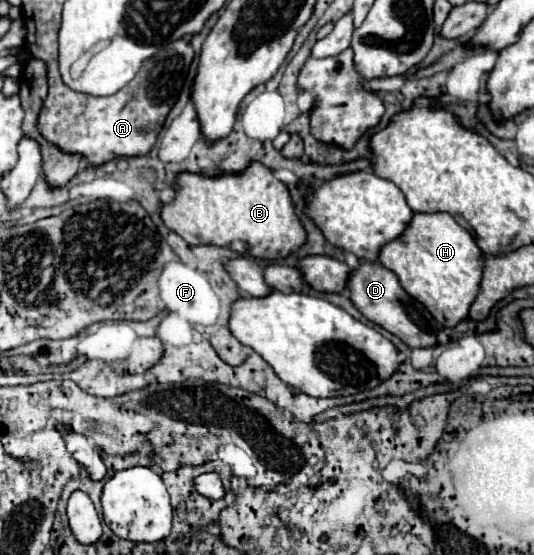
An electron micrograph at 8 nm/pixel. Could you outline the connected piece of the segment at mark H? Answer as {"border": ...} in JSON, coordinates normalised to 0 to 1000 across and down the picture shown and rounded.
{"border":[[[833,382],[777,386],[758,422],[717,443],[710,472],[747,501],[762,530],[788,544],[822,584],[852,591],[878,569],[878,555],[893,537],[908,454],[893,443],[886,422],[860,407],[848,389]]]}

